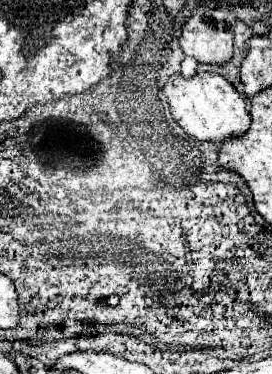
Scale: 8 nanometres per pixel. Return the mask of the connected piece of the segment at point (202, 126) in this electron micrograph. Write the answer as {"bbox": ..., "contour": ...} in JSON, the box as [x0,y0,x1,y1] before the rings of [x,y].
{"bbox":[162,73,250,143],"contour":[[[196,73],[192,77],[182,77],[182,75],[172,75],[168,77],[168,81],[162,87],[168,103],[170,103],[170,113],[172,117],[178,121],[178,125],[192,137],[200,139],[200,141],[216,141],[222,143],[228,137],[236,137],[242,135],[248,127],[250,127],[250,113],[246,107],[246,99],[232,87],[232,83],[228,79],[224,79],[222,75],[216,73]]]}

